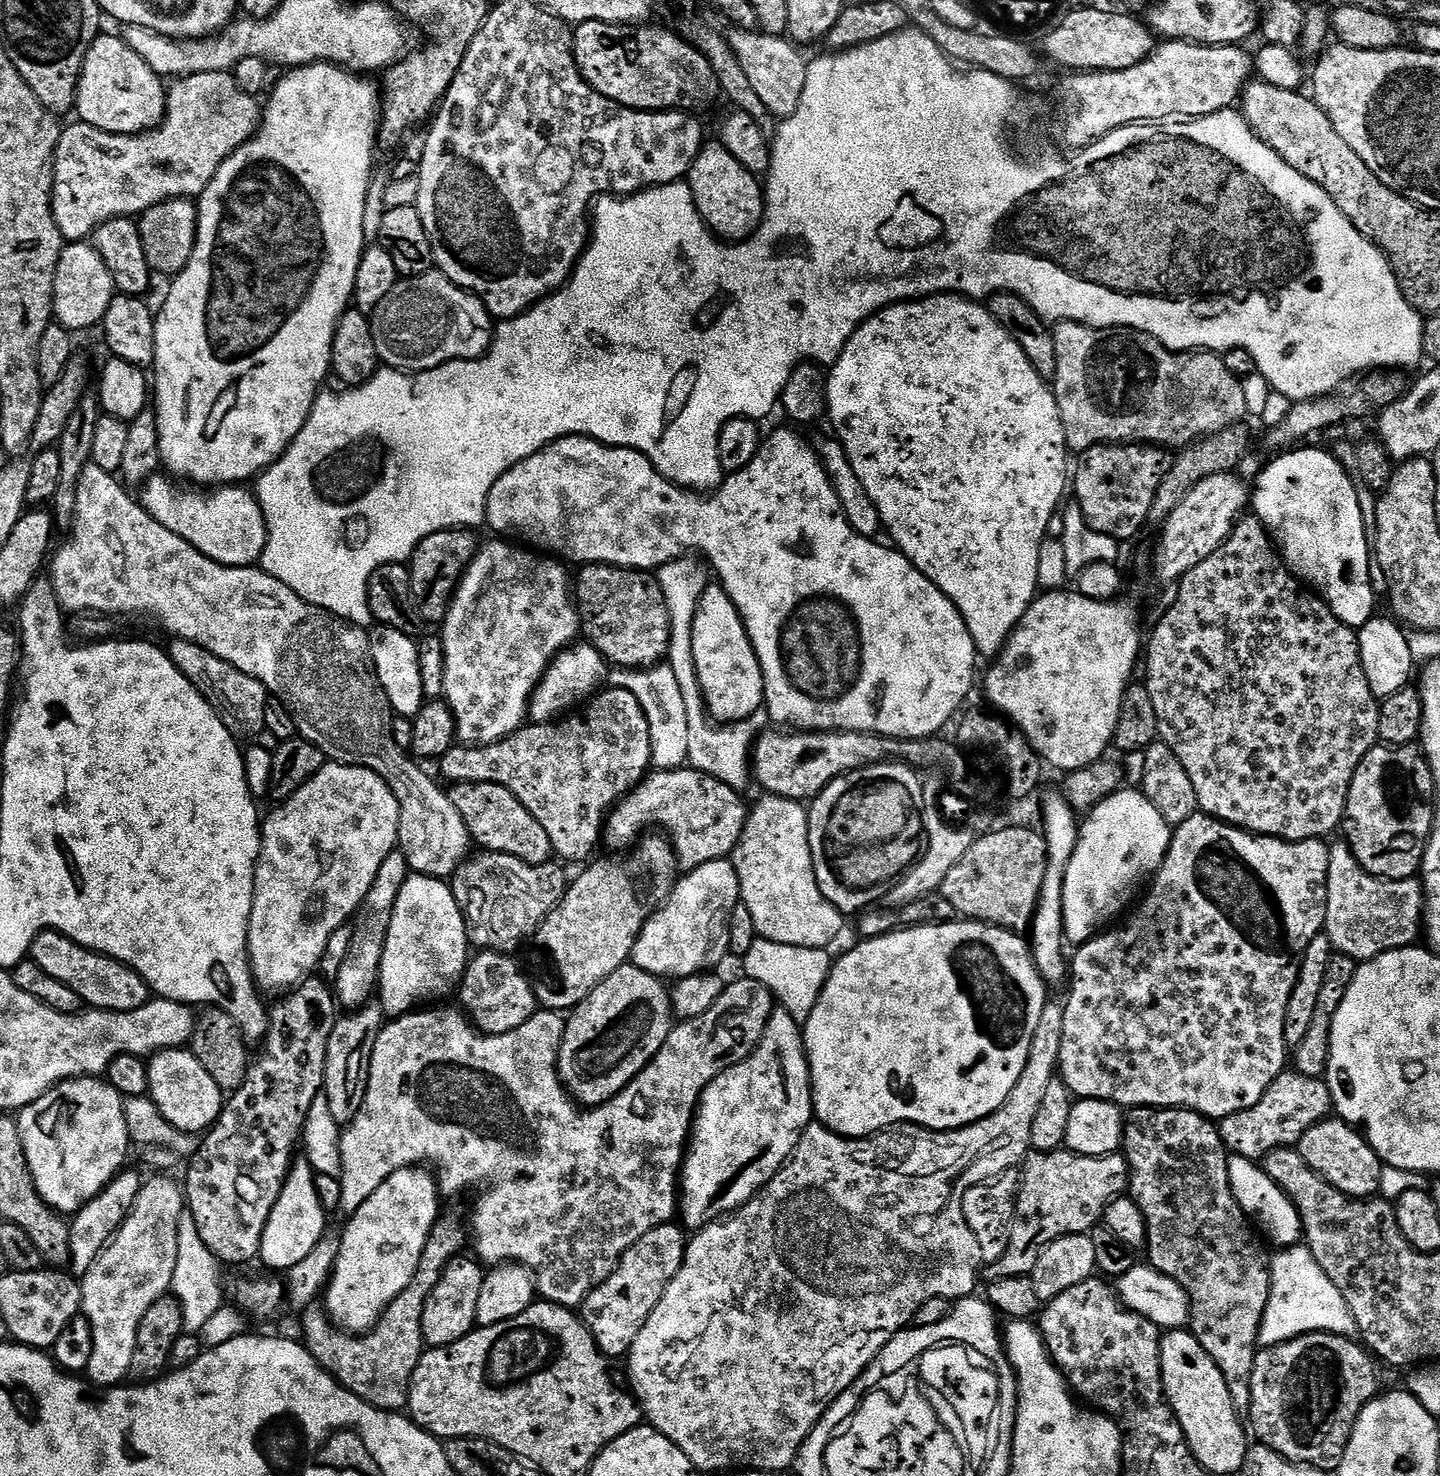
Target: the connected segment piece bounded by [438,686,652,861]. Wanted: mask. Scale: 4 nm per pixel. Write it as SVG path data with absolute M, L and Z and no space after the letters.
M608 686L567 718L557 719L551 724L529 723L505 740L493 744L453 746L446 755L440 757L438 767L448 782L490 782L506 786L506 790L514 793L518 802L530 810L538 826L546 830L553 853L557 857L561 856L561 861L587 861L593 855L591 852L595 850L596 844L598 848L601 843L609 812L639 786L652 768L650 726L638 698L630 690Z

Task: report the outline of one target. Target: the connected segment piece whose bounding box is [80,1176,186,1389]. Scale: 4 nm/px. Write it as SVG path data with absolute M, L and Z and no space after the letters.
M156 1176L153 1180L145 1179L140 1186L140 1193L134 1202L134 1206L130 1210L130 1214L126 1218L126 1222L119 1228L116 1235L113 1236L107 1248L102 1250L102 1254L94 1262L94 1266L90 1266L90 1270L83 1273L80 1280L80 1293L82 1294L82 1302L80 1307L82 1315L88 1319L90 1326L94 1330L94 1355L90 1358L90 1366L86 1373L87 1379L93 1385L99 1386L101 1389L110 1388L121 1383L123 1376L127 1377L132 1371L132 1359L134 1358L134 1342L138 1338L138 1326L142 1322L142 1314L146 1314L146 1310L150 1310L150 1306L154 1306L154 1302L158 1302L158 1298L169 1295L172 1287L172 1279L174 1278L175 1262L178 1257L178 1236L179 1236L179 1218L186 1211L186 1197L182 1191L181 1185L176 1184L168 1176Z

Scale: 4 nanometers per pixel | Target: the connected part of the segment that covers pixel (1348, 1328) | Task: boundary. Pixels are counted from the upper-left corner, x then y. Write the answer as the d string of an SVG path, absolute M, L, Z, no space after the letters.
M1306 1246L1277 1251L1270 1263L1272 1289L1260 1327L1261 1345L1281 1344L1295 1336L1303 1336L1305 1332L1333 1332L1336 1336L1349 1338L1357 1335L1356 1323L1342 1294L1338 1294L1338 1286L1326 1278L1326 1270L1318 1266L1314 1254Z

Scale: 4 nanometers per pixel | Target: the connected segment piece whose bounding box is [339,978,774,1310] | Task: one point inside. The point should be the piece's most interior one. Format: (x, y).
(565, 1194)

